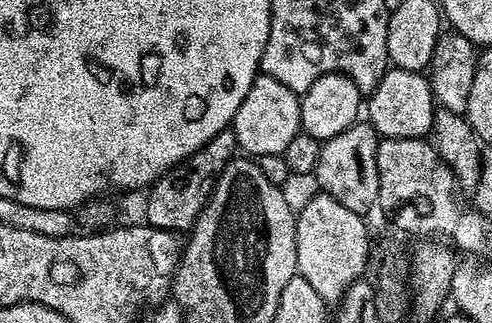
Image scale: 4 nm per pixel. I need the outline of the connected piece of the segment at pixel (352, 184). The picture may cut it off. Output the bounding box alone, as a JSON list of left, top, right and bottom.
[315,120,379,216]

